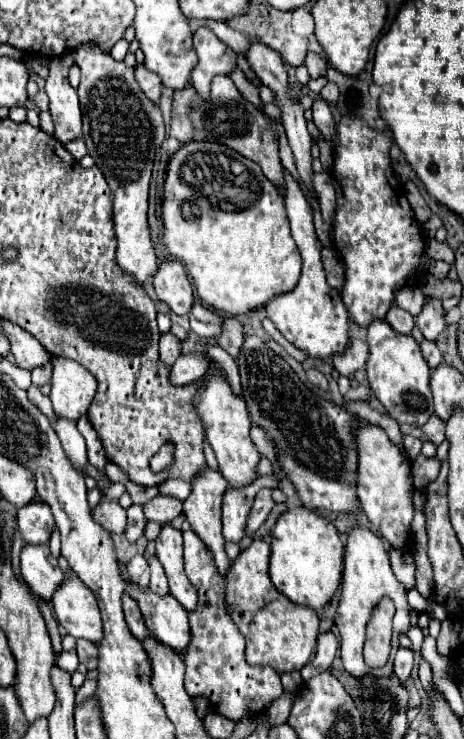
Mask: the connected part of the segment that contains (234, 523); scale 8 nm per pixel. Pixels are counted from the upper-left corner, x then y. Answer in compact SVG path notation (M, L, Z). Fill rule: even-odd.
M265 476L264 482L254 482L244 488L228 488L224 494L222 504L222 524L224 524L224 538L228 542L240 542L244 538L248 514L252 510L254 498L262 488L275 488L276 480L272 476Z

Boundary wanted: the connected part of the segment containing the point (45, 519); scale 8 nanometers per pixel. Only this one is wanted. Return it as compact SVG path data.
M32 502L18 508L18 528L26 544L46 544L54 530L54 516L44 502Z

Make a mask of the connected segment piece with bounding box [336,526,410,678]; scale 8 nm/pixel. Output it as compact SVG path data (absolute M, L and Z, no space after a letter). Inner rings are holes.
M354 528L348 534L348 544L346 544L346 560L344 560L344 578L342 578L342 600L336 612L336 628L340 632L340 654L342 654L342 664L344 670L348 674L352 674L354 678L364 678L366 674L376 676L376 670L370 670L364 664L362 658L362 646L366 640L366 624L372 616L372 610L376 608L376 604L388 596L394 606L396 606L396 614L394 614L394 638L392 638L392 652L390 652L390 660L384 668L378 670L378 676L392 676L392 660L394 660L394 652L400 648L398 636L406 634L410 628L410 616L408 616L408 600L406 600L406 590L404 586L396 580L392 568L390 568L390 558L382 546L382 540L378 536L374 536L368 528Z

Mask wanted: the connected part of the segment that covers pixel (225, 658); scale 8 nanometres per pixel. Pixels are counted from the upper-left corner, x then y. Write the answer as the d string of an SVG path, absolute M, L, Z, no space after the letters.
M186 526L184 536L184 566L192 584L198 588L198 608L190 612L192 628L192 648L184 652L182 660L186 664L186 690L190 696L206 696L210 706L228 716L230 720L254 718L262 714L284 690L280 684L280 674L268 666L250 666L244 658L244 636L234 626L226 612L224 602L224 578L216 572L212 564L212 554L206 544Z

